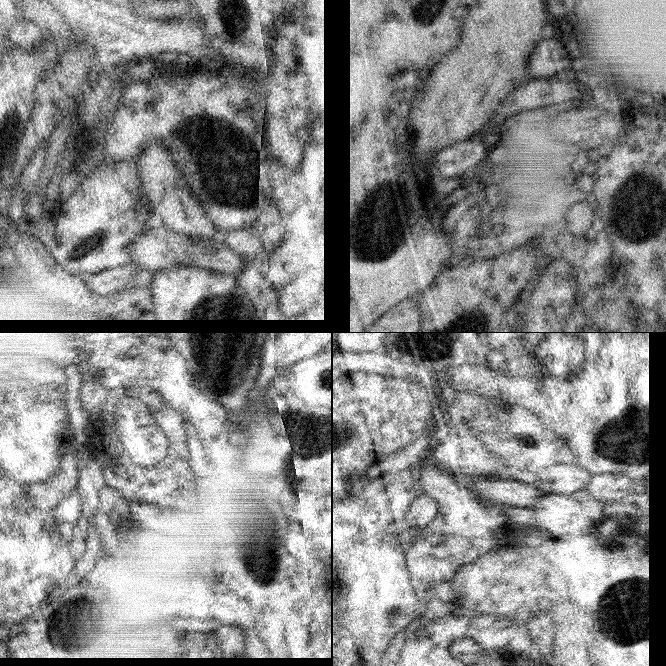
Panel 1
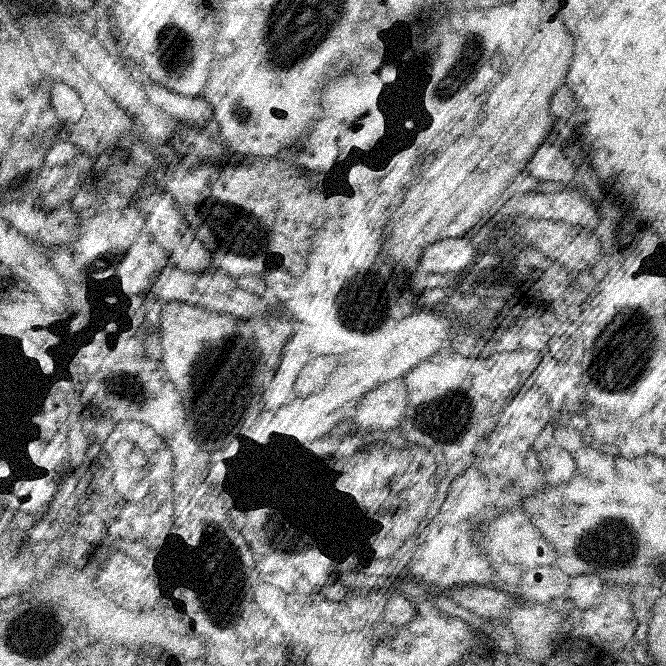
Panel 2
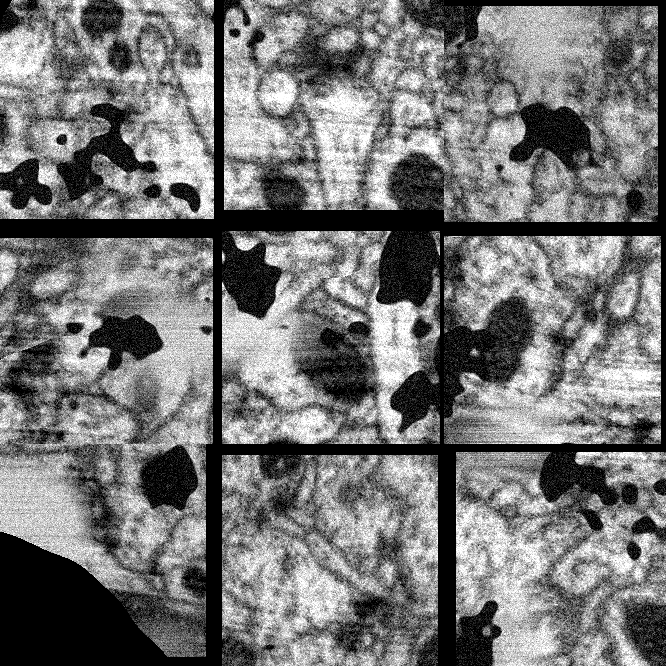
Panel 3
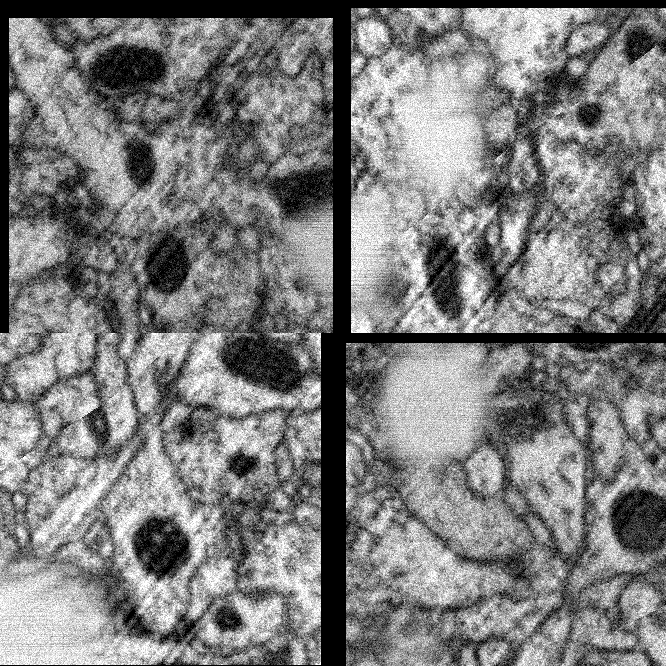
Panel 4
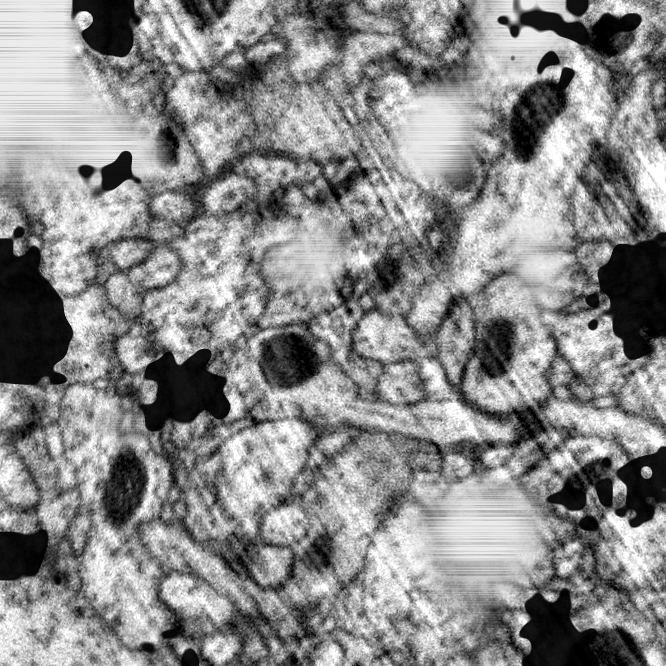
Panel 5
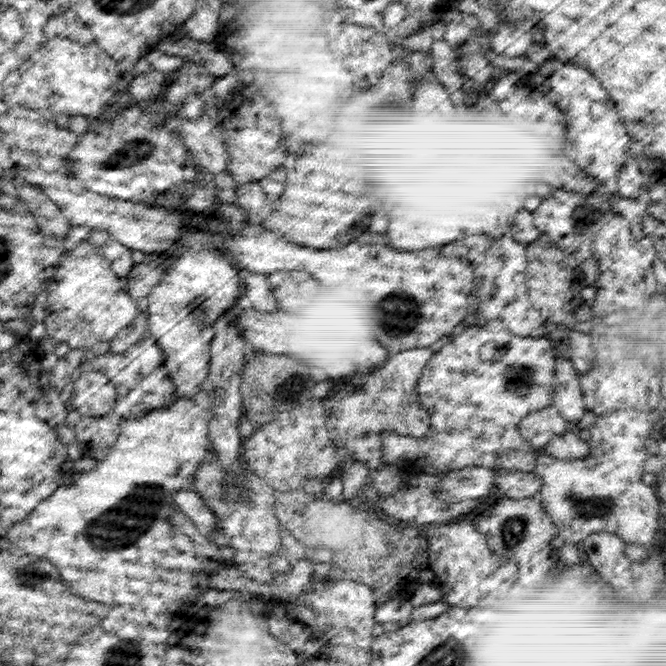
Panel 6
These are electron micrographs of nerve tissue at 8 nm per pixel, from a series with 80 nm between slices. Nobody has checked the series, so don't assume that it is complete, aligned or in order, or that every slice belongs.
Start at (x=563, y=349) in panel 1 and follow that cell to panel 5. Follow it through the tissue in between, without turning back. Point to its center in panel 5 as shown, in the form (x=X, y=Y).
(x=134, y=354)

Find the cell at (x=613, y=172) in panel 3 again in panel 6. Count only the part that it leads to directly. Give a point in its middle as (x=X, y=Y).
(x=538, y=427)

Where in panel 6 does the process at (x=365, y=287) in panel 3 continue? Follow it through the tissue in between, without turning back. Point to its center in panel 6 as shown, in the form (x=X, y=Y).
(x=295, y=291)

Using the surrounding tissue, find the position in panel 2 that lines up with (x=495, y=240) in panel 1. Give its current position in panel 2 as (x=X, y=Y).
(x=482, y=345)

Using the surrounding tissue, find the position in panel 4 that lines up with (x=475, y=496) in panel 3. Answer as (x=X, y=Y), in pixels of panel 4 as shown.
(x=122, y=126)

